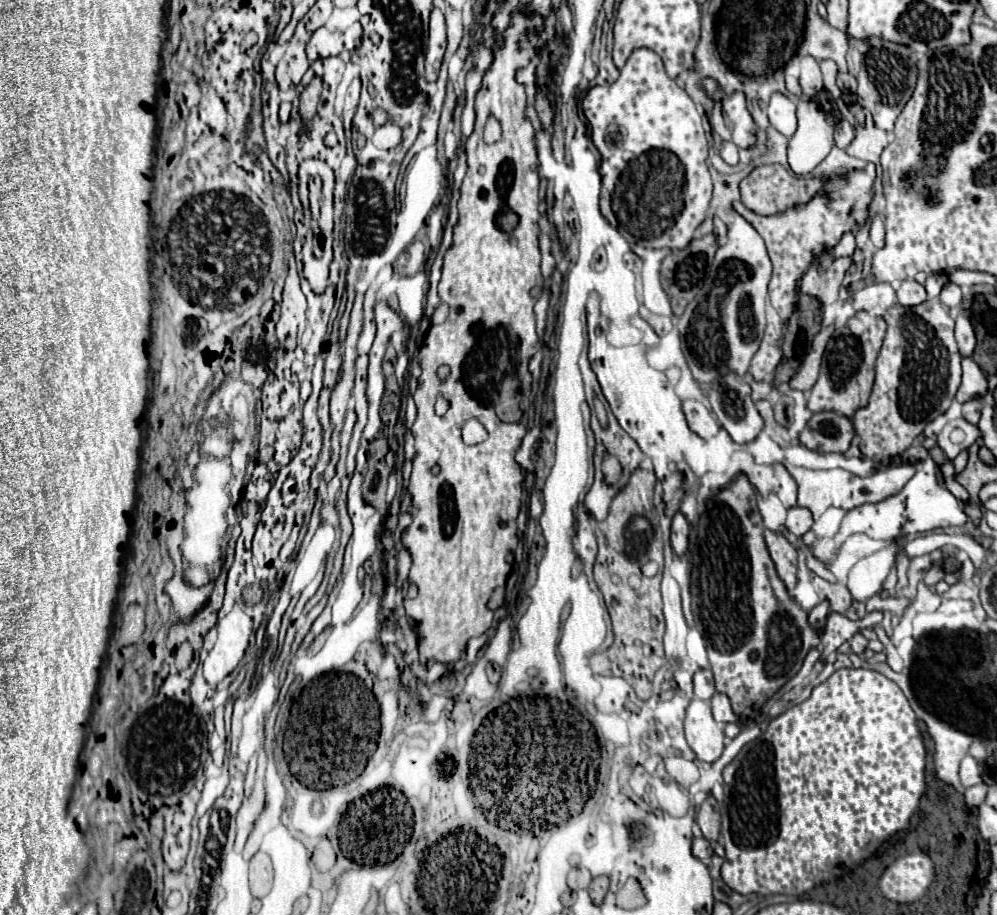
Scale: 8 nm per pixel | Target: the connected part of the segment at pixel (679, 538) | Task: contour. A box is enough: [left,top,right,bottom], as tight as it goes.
[671,512,689,554]

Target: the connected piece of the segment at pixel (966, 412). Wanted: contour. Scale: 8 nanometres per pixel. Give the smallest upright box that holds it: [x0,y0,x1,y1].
[963,400,981,424]

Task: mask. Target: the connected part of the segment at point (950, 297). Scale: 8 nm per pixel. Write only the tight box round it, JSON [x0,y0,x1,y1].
[941,284,961,308]

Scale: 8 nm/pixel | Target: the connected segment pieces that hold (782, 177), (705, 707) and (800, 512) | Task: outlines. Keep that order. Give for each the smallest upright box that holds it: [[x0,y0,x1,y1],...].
[[739,164,829,216],[685,698,723,762],[785,508,813,536]]

